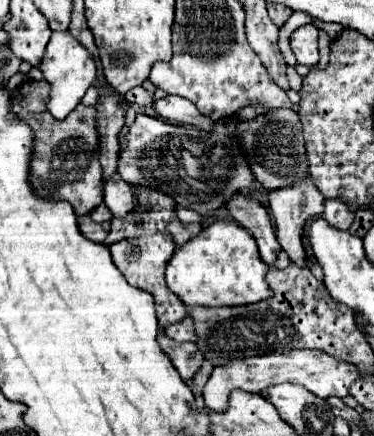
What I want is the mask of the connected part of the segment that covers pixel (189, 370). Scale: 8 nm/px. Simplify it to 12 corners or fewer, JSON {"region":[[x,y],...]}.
{"region":[[159,333],[157,341],[181,379],[189,383],[203,365],[195,343]]}

